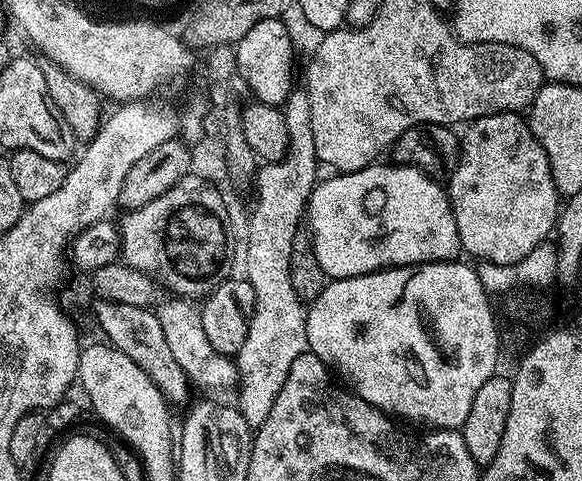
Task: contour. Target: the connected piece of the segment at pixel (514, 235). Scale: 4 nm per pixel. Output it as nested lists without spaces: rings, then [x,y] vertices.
[[[516,112],[479,116],[465,130],[465,136],[463,132],[459,140],[457,165],[447,177],[449,201],[455,214],[455,226],[459,230],[462,249],[466,253],[469,251],[477,262],[517,264],[527,258],[535,246],[546,243],[557,226],[559,193],[549,159],[543,146],[539,146],[535,134],[531,134],[528,119]]]

